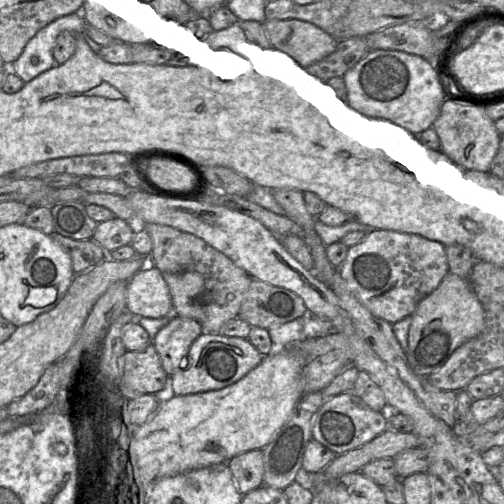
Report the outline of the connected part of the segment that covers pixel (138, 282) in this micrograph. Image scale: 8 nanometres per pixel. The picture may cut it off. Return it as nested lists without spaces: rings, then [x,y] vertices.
[[[147,264],[127,282],[126,310],[134,317],[162,318],[173,313],[172,299],[162,272]]]

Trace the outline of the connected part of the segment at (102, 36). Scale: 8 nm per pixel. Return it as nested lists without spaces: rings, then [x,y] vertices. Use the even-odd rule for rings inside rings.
[[[84,8],[61,16],[41,28],[26,44],[10,70],[29,82],[39,74],[57,65],[53,50],[59,33],[63,30],[85,31],[100,46],[108,45],[108,35],[94,28],[84,19]]]

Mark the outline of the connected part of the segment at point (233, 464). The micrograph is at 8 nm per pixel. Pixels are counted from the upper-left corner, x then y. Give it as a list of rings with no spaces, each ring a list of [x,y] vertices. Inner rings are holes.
[[[263,451],[241,453],[228,461],[237,489],[242,495],[261,487],[264,476]]]

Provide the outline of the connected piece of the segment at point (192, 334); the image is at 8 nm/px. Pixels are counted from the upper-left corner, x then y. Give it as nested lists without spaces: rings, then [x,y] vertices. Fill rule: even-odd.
[[[175,316],[155,335],[152,343],[169,377],[183,368],[190,346],[202,333],[199,322]]]

